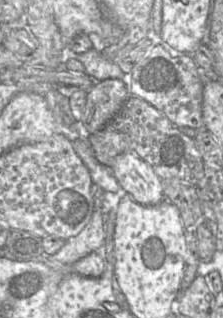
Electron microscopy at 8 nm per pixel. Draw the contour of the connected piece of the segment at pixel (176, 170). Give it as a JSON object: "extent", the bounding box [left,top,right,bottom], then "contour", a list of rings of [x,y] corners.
{"extent":[88,95,205,186],"contour":[[[129,95],[117,114],[102,129],[89,134],[88,141],[95,158],[105,166],[112,167],[119,155],[132,151],[147,162],[162,181],[185,180],[197,186],[205,175],[204,162],[194,139],[183,134],[162,112],[138,96]]]}

